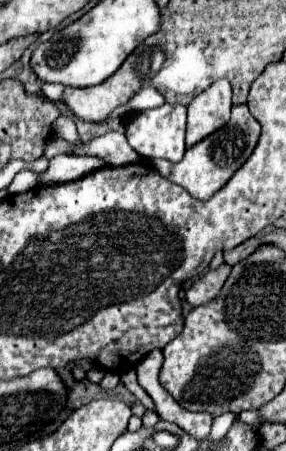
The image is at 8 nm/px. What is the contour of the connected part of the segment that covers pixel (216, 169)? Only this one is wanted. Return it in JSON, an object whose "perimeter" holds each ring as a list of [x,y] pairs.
{"perimeter":[[[234,106],[232,108],[232,118],[226,126],[198,142],[196,146],[186,150],[186,156],[180,162],[170,162],[170,160],[152,160],[152,166],[168,180],[174,184],[180,184],[192,198],[196,200],[208,200],[212,198],[232,176],[234,172],[250,158],[252,150],[256,148],[256,142],[260,138],[260,124],[252,114],[248,112],[248,106]]]}

